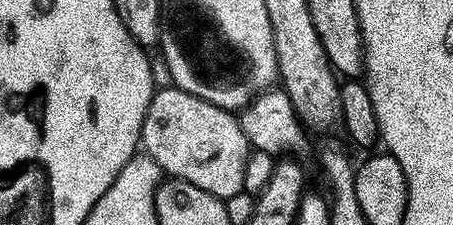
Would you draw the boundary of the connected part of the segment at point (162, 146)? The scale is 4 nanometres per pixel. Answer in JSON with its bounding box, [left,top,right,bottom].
[140,85,251,201]

